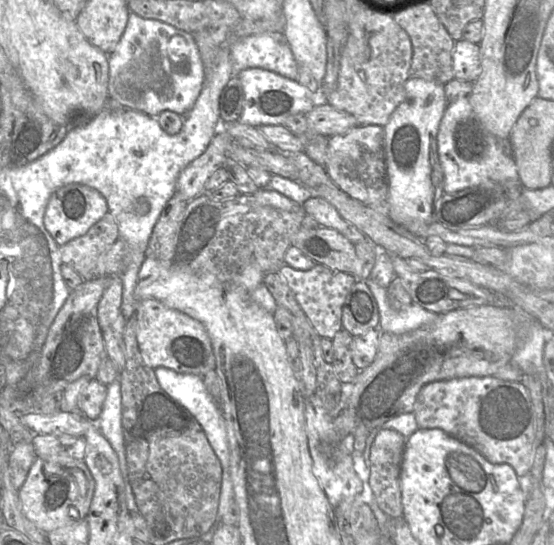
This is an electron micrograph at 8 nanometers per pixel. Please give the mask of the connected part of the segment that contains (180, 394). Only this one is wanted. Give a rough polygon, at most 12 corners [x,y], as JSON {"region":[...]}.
{"region":[[161,367],[161,388],[202,427],[222,467],[213,524],[236,504],[219,407],[202,377]]}

